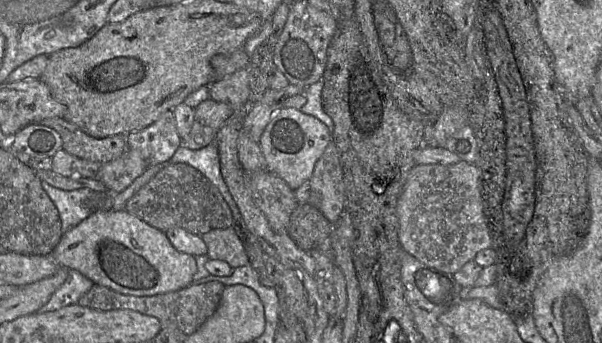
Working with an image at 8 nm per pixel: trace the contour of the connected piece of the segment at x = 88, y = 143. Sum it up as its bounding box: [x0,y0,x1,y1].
[34,118,127,163]

